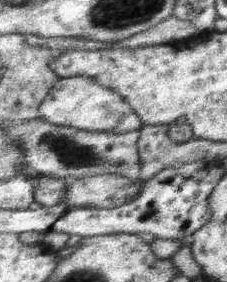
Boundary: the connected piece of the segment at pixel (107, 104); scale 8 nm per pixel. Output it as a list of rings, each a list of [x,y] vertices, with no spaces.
[[[77,75],[60,79],[40,105],[39,115],[48,123],[81,130],[124,134],[143,126],[139,115],[123,95],[99,84],[94,78]]]

